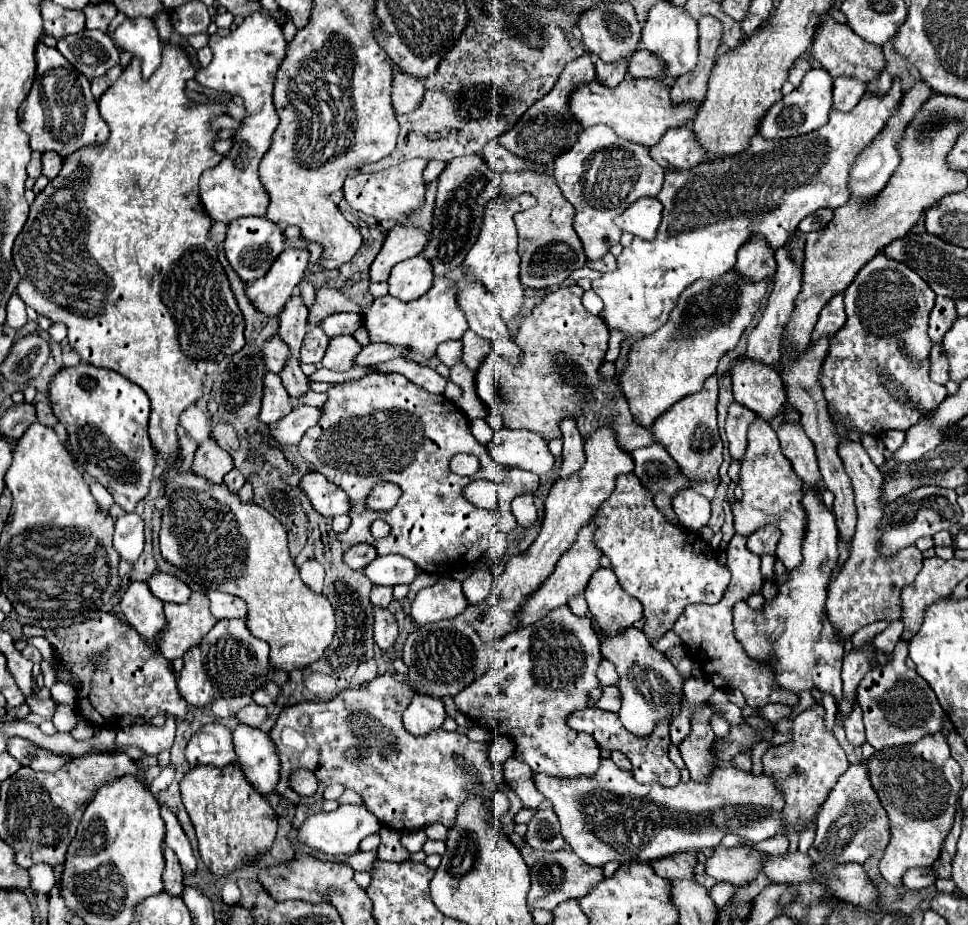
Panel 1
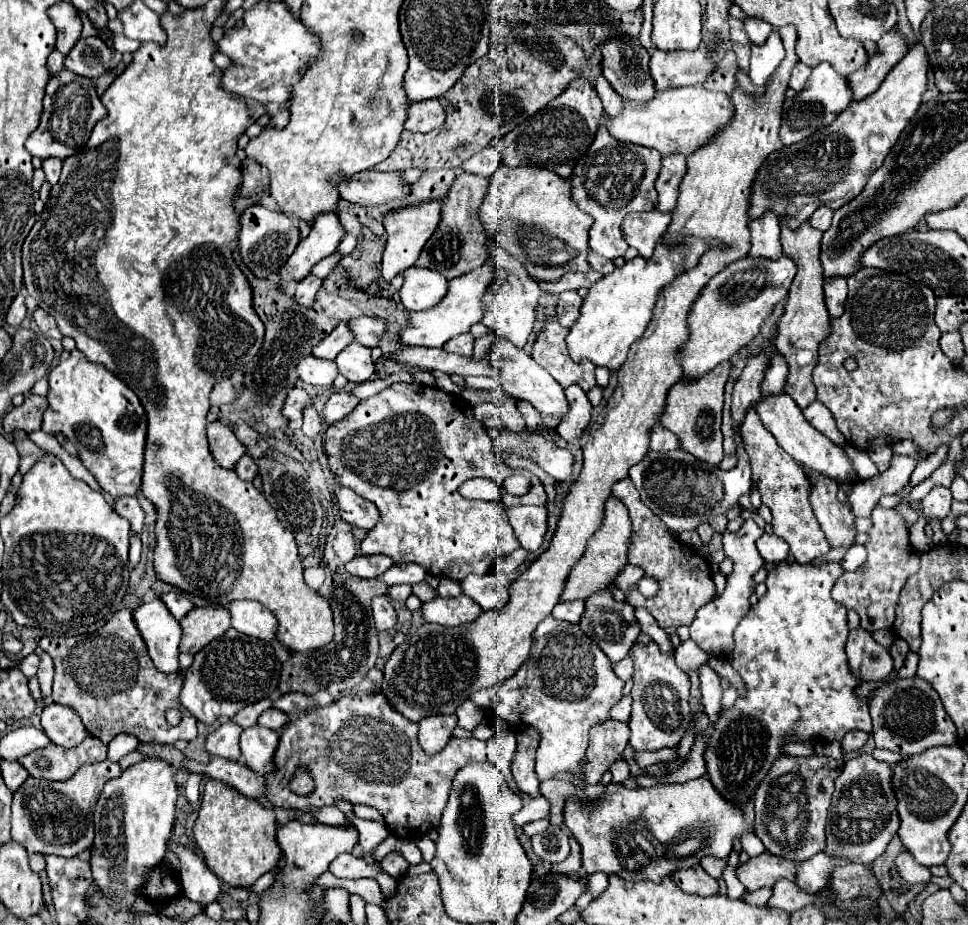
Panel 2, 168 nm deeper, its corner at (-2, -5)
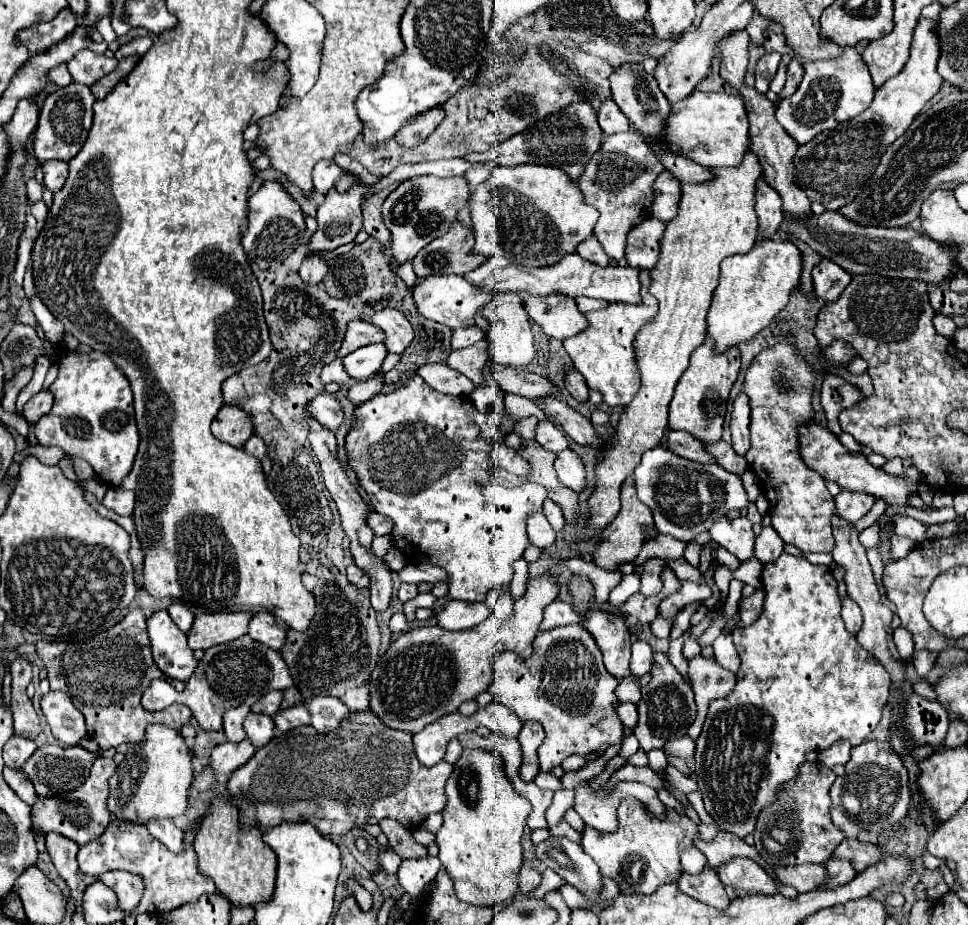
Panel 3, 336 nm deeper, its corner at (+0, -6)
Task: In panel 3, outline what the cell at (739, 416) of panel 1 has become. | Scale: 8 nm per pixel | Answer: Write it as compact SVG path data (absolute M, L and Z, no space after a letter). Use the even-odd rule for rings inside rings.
M656 446L642 456L642 462L634 470L634 480L638 498L652 510L656 530L684 542L706 532L718 518L732 510L744 510L750 504L738 474L698 472L698 462L684 460L664 446Z

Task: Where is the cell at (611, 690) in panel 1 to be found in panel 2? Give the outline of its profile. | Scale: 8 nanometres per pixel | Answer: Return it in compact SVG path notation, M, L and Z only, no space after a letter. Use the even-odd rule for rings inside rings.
M628 695L628 697L622 697L622 699L618 701L618 705L612 707L610 717L616 719L616 721L628 723L628 721L630 721L630 705L632 705L632 697L630 697L630 695Z

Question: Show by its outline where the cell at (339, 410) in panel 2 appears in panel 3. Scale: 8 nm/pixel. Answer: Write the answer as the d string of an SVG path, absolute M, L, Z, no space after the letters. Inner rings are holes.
M374 376L374 378L366 380L366 382L354 382L354 384L348 388L346 398L348 398L354 406L360 406L360 404L364 404L366 400L370 400L372 396L380 394L382 384L384 384L384 380L382 380L380 376Z

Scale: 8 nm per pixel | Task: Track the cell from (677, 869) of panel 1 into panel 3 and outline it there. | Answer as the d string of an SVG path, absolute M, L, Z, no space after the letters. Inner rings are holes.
M706 866L698 874L684 872L678 880L678 888L684 894L688 894L708 906L714 906L714 908L726 908L726 904L730 904L730 898L726 896L718 874L710 866Z

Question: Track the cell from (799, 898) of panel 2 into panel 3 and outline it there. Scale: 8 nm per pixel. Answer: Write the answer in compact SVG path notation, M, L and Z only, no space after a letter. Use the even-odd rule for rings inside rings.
M730 858L718 866L718 876L722 884L742 890L754 890L758 894L774 896L778 894L778 884L770 874L748 858Z

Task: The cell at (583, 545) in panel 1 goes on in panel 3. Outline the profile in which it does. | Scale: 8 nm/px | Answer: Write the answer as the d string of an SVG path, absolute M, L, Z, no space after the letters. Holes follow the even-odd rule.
M628 478L624 484L622 484L622 492L620 492L620 502L622 502L622 508L618 512L618 516L602 530L600 534L600 540L596 544L596 550L592 552L592 558L594 558L594 564L604 568L604 570L618 570L620 564L626 564L626 562L634 562L634 558L638 556L642 544L644 544L644 528L652 528L654 526L654 520L650 516L650 510L638 500L636 492L634 492L634 478Z

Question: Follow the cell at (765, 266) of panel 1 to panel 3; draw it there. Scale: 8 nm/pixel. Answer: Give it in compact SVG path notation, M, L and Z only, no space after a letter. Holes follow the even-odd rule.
M760 178L756 184L756 214L758 214L758 234L762 240L774 238L778 234L778 228L784 220L782 216L782 200L774 188L766 186Z

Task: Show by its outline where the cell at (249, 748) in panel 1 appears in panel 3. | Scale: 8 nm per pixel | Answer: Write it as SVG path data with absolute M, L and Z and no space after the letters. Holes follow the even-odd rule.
M248 714L244 720L244 732L246 732L246 738L252 742L254 748L262 748L274 738L276 726L274 726L270 716Z

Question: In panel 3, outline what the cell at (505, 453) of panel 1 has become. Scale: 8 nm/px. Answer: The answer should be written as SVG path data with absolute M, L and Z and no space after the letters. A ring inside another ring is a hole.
M572 450L560 452L556 456L554 468L556 468L558 480L564 486L572 488L574 492L582 492L584 490L584 486L586 486L586 472L584 472L584 464L582 464L578 454L574 454Z

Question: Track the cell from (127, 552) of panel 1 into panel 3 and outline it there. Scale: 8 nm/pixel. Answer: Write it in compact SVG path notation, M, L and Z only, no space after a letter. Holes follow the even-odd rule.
M108 488L104 496L104 506L114 510L118 516L132 516L136 506L136 496L126 488Z

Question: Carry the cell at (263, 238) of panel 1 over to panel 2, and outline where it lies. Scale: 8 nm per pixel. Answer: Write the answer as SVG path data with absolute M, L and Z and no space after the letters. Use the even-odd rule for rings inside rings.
M258 203L250 205L240 217L240 233L238 233L240 255L242 261L250 267L250 271L258 277L268 277L270 273L278 271L294 253L298 241L300 241L300 229L282 211L272 211L266 209L262 203Z

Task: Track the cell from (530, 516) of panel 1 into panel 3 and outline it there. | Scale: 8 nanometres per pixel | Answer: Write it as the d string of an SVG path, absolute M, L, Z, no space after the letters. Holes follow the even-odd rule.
M534 512L528 516L526 520L526 532L528 532L528 540L532 546L538 546L538 548L548 548L554 544L554 538L556 538L556 532L552 530L550 522L546 520L546 516L542 512Z

